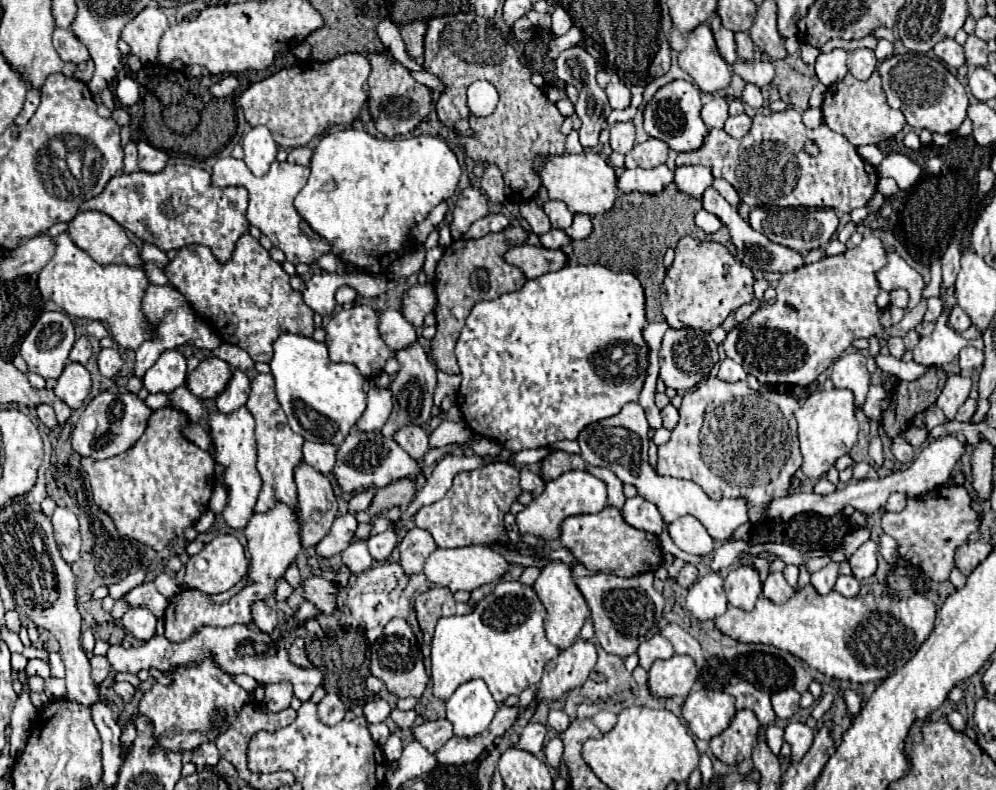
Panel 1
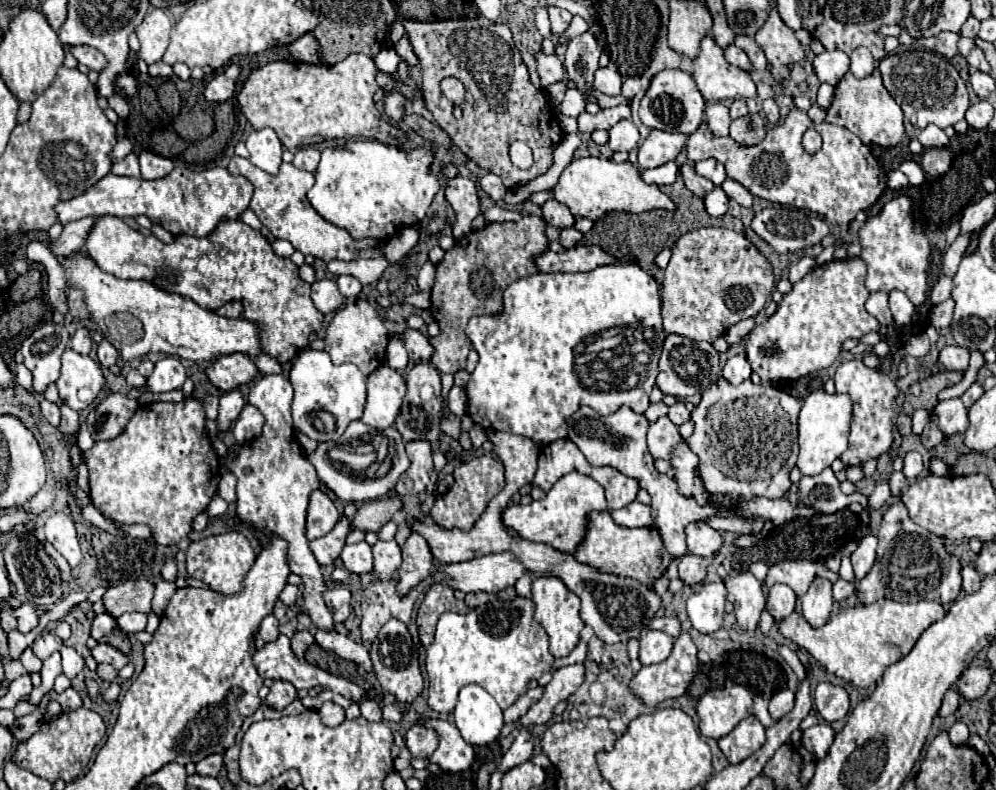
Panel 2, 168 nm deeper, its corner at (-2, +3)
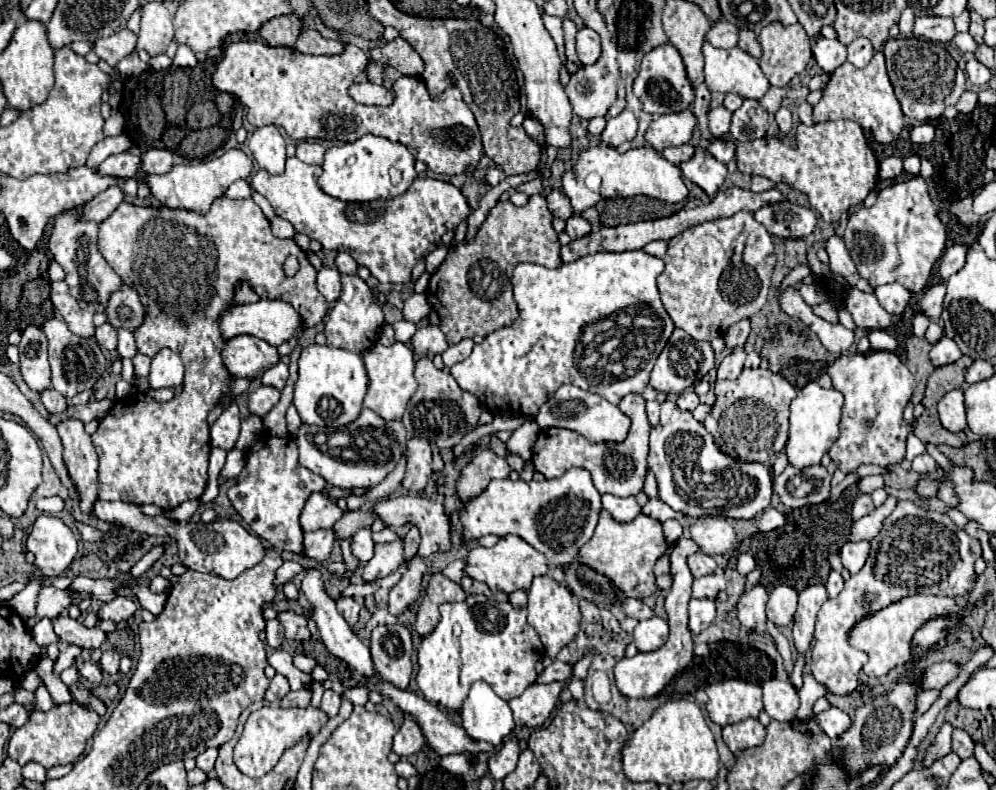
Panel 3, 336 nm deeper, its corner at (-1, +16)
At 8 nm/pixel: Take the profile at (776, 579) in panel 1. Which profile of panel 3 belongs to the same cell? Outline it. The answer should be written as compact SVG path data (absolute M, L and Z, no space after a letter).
M786 584L776 586L770 594L770 600L766 606L766 616L776 626L786 626L792 622L796 604L798 604L798 592L794 588L788 588Z

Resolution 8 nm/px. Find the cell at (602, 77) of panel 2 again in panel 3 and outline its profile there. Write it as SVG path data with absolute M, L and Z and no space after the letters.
M580 28L576 34L576 54L582 64L594 64L600 58L600 36L592 28Z

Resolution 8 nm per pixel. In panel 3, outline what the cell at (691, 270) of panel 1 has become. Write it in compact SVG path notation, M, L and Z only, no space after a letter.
M742 210L730 218L698 224L696 228L688 228L680 236L674 236L668 242L664 262L666 268L658 276L658 288L666 312L670 314L676 328L682 328L694 340L712 342L712 338L722 336L732 324L740 322L742 318L752 318L766 304L776 256L766 228L760 222L756 222L752 212Z

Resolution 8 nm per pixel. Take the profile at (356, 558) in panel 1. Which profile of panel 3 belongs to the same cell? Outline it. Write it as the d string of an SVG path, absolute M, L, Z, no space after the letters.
M368 528L358 530L352 540L352 554L360 560L360 562L368 562L374 556L374 542L372 542L372 532Z

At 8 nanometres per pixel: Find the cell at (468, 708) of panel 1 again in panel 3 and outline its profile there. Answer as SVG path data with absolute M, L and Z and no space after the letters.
M474 682L460 712L466 734L500 746L514 730L512 710L506 700L498 698L486 682Z

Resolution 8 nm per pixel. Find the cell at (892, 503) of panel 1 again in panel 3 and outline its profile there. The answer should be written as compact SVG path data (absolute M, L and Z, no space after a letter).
M910 500L898 502L896 510L886 518L880 534L872 540L872 550L864 568L844 584L844 590L836 598L826 600L816 616L810 660L810 672L814 678L826 684L832 694L852 694L858 686L858 674L868 662L868 654L850 646L850 630L866 616L912 594L956 598L972 592L978 580L974 562L980 556L980 542L958 528L946 514L926 510Z

